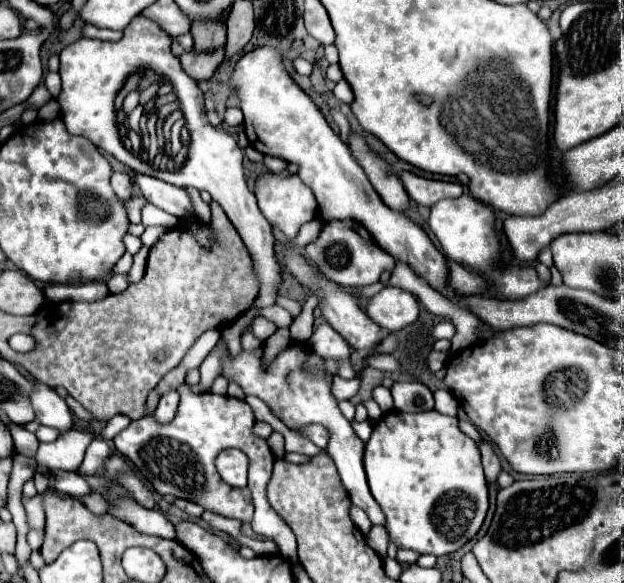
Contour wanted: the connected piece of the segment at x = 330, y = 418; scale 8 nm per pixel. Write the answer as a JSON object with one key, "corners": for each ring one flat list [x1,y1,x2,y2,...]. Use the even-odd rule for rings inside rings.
{"corners":[[291,343,287,349,283,349,273,361,269,361,267,365,263,363,263,347,255,349,255,351,241,351,239,355,231,355,229,351,225,351,225,355,221,357,221,377,225,377,227,381,235,381,245,395,255,395,261,401,267,403,267,407,271,409,271,413,281,419,291,431,303,429,307,425,319,423,329,431,329,455,333,457,341,481,347,487,347,491,351,493,351,501,355,507,361,507,369,519,373,521,373,525,385,525,385,517,381,507,377,505,377,501,373,499,369,485,367,485,367,475,363,469,363,451,365,451,365,443,355,435,351,421,347,421,339,407,337,407,337,399,331,393,331,385,333,385,333,377,331,375,323,375,319,371,311,371,307,373,307,381,299,387,293,387,287,383,287,375,301,367,303,361,307,359,307,351,303,351,301,343]]}

